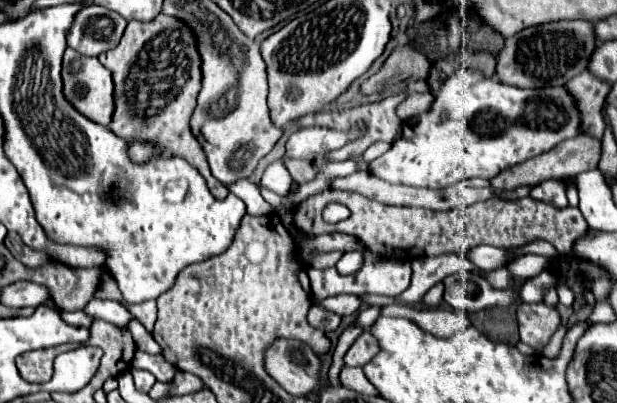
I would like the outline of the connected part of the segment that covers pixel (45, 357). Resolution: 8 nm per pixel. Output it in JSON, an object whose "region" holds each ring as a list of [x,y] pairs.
{"region":[[[71,343],[62,344],[42,351],[32,351],[32,353],[24,353],[16,359],[18,371],[26,381],[46,381],[52,377],[52,361],[58,353],[74,349]]]}

